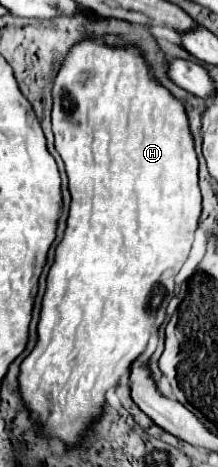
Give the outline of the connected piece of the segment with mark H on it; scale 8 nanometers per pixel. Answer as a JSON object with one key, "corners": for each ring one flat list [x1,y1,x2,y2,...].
{"corners":[[86,38,70,46,52,82,52,132,56,138,56,150,66,166,72,204,70,204,70,216,68,216,64,240,56,248,56,260,46,278,46,294,42,300,42,312,38,322,38,342,32,354,24,358,18,380,24,402,40,420,38,422,40,430,46,436,58,438,70,446,76,444,84,436,84,430,88,430,90,424,102,414,102,406,106,402,106,390,118,384,120,374,130,372,130,364,146,350,150,334,156,332,158,326,164,322,170,290,174,288,174,276,180,272,182,264,190,254,202,210,202,196,198,188,198,158,194,152,194,138,188,126,184,104,180,104,172,92,168,92,162,84,158,84,148,74,148,70,150,68,136,46,104,46,98,44,94,38]]}

